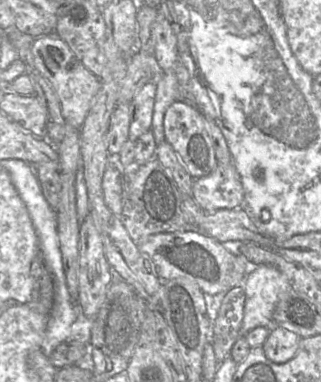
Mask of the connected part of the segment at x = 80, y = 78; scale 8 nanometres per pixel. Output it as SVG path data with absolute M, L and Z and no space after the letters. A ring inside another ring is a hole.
M57 35L35 38L31 44L34 68L52 86L60 103L62 116L69 126L80 130L91 104L100 90L100 80L76 58L68 45Z

